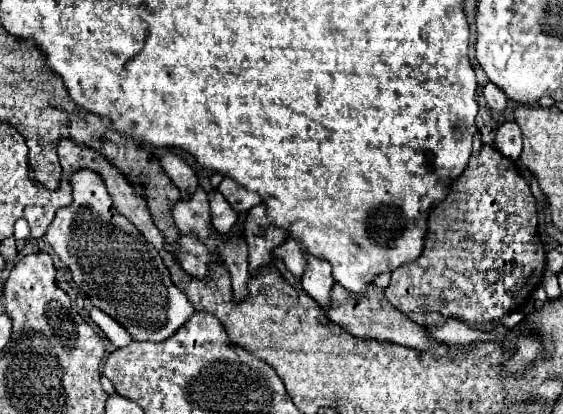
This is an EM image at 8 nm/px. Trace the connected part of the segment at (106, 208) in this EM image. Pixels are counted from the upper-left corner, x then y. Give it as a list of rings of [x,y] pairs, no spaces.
[[[80,169],[68,181],[72,185],[72,203],[56,211],[46,231],[52,251],[66,263],[74,283],[86,293],[92,307],[116,319],[136,341],[166,341],[192,317],[192,303],[170,281],[158,251],[126,217],[116,213],[98,173]]]

